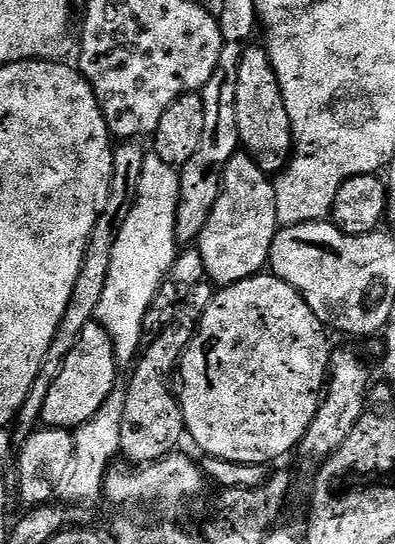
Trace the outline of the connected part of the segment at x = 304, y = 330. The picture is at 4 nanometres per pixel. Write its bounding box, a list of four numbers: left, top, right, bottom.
[180,275,332,465]

